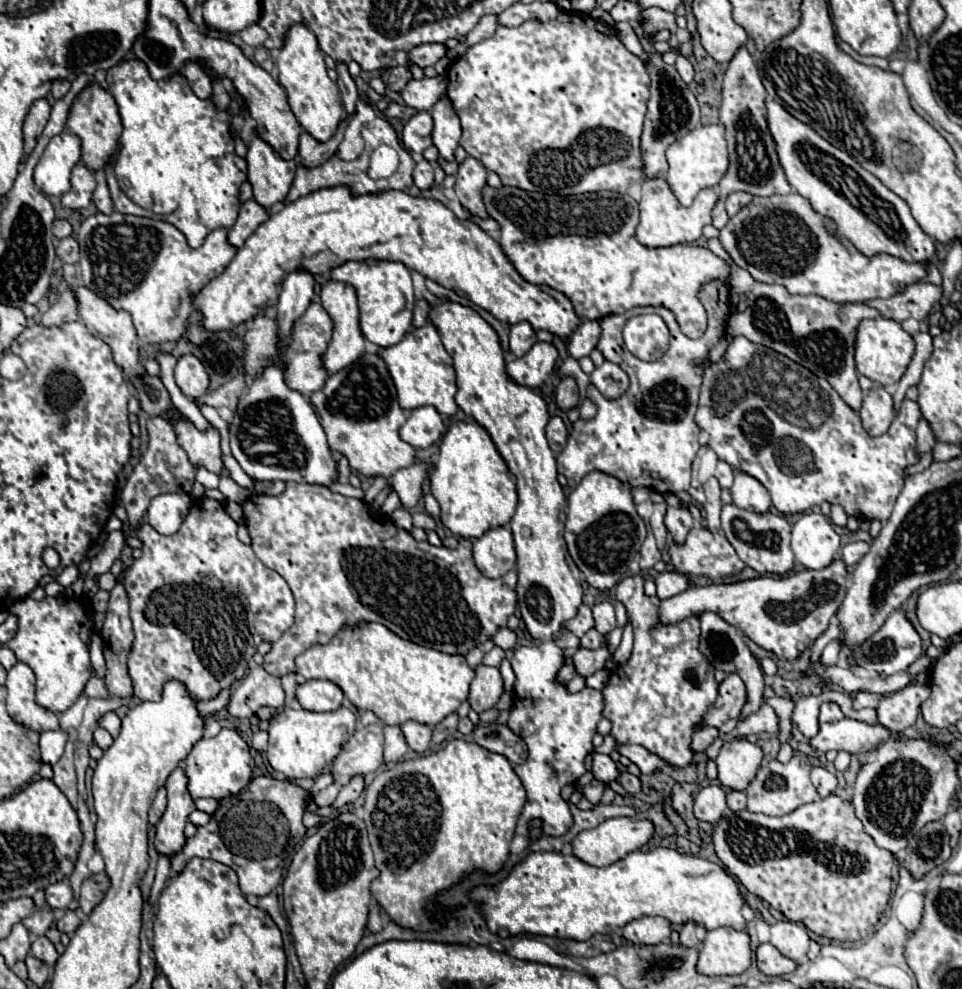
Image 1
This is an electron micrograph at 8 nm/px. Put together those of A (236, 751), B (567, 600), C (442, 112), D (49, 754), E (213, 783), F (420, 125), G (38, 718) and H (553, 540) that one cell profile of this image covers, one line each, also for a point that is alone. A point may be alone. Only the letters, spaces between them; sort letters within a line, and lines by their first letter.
A E
B H
C
D
F
G

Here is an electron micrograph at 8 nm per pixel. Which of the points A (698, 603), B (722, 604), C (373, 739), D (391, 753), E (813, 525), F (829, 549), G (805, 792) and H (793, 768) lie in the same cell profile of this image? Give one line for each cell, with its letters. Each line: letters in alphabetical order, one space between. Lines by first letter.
A B
C
D
E F
G H

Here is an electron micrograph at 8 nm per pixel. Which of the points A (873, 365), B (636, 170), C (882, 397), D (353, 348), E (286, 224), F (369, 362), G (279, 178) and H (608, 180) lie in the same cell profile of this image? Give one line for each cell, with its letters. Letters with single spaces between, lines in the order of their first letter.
A
B H
C
D
E
F
G

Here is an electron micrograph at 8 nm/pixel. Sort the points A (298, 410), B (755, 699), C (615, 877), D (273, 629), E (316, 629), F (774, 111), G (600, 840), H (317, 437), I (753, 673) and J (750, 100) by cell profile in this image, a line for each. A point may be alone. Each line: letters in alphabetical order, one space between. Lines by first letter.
A H
B I
C
D
E
F
G
J

